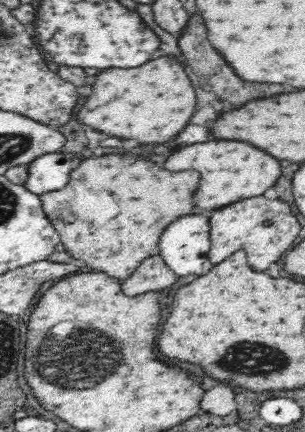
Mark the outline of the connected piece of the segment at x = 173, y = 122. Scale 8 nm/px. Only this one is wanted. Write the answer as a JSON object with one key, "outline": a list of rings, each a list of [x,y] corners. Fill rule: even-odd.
{"outline":[[[162,56],[136,69],[102,70],[92,85],[92,95],[76,111],[80,124],[120,139],[136,139],[140,143],[166,143],[176,137],[196,109],[194,87],[176,59]]]}

